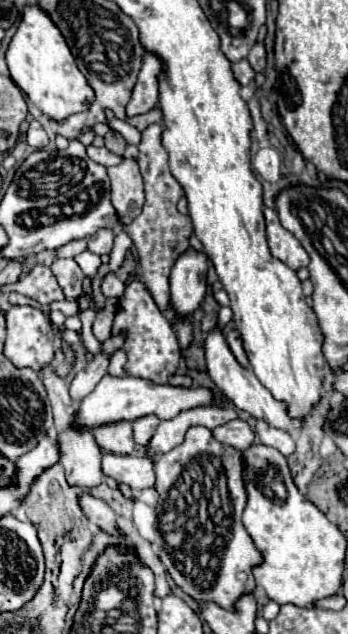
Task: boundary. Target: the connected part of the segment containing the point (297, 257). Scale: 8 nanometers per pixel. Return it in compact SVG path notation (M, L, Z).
M264 208L264 216L266 216L266 238L268 238L268 246L270 246L272 256L278 258L280 262L284 262L286 266L290 266L292 270L308 266L310 258L308 258L306 250L294 238L294 234L290 234L280 224L276 210Z

